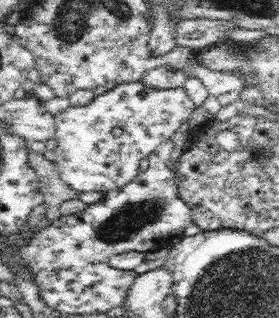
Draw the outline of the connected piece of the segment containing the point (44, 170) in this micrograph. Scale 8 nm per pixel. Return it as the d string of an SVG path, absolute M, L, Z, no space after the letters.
M30 144L28 145L28 164L34 169L39 180L39 189L47 207L46 218L52 223L61 217L61 205L65 201L78 199L80 193L64 183L56 164L46 160L43 154L33 151Z

